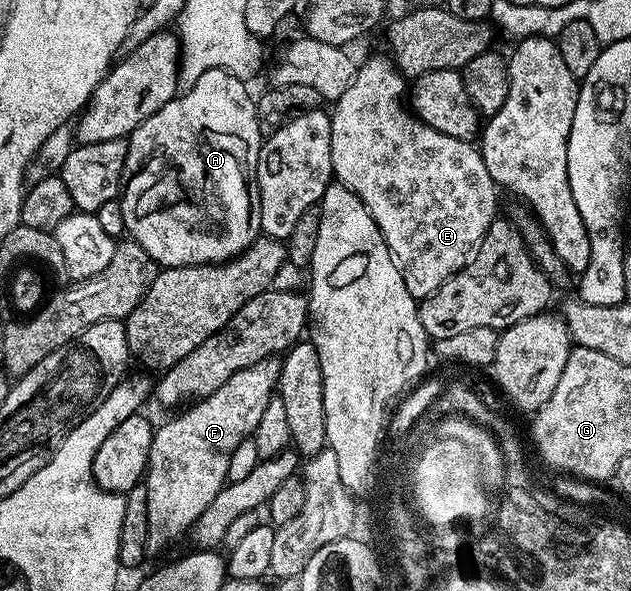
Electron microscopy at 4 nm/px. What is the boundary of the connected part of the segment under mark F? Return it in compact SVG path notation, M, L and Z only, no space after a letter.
M275 356L259 360L248 368L240 368L240 372L228 376L216 392L197 399L186 408L191 410L183 409L178 412L183 414L168 419L155 429L144 475L148 492L147 555L160 553L181 534L182 537L189 535L200 518L200 512L216 500L228 481L232 452L253 435L268 402L276 397L281 367L281 357Z

